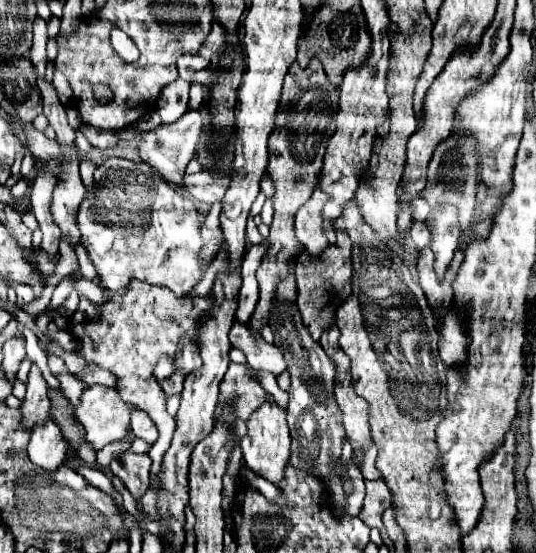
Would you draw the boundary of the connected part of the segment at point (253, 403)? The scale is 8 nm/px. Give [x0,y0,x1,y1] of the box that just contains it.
[219,363,267,421]

